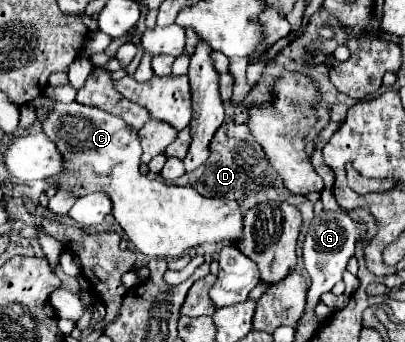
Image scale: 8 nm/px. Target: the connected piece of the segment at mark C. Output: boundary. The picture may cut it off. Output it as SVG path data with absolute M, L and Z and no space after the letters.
M78 102L70 104L56 104L50 116L42 122L44 134L62 150L64 154L64 172L54 176L52 180L58 184L58 188L72 190L76 196L86 196L88 192L104 190L112 198L112 214L116 222L124 228L128 234L128 240L136 246L138 252L152 256L152 258L178 258L184 256L190 248L196 248L200 244L220 244L230 242L238 244L242 240L242 212L236 200L228 198L206 198L198 194L192 186L176 186L168 182L154 182L146 178L138 166L140 166L140 140L138 134L128 128L128 124L108 112L102 112L100 108L90 108Z

